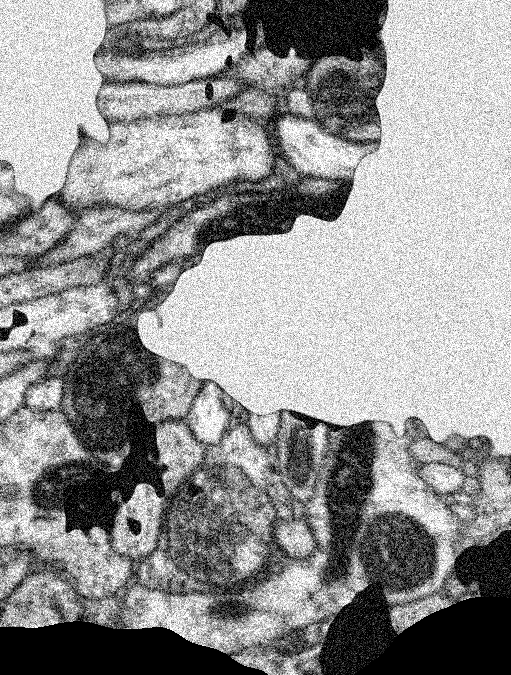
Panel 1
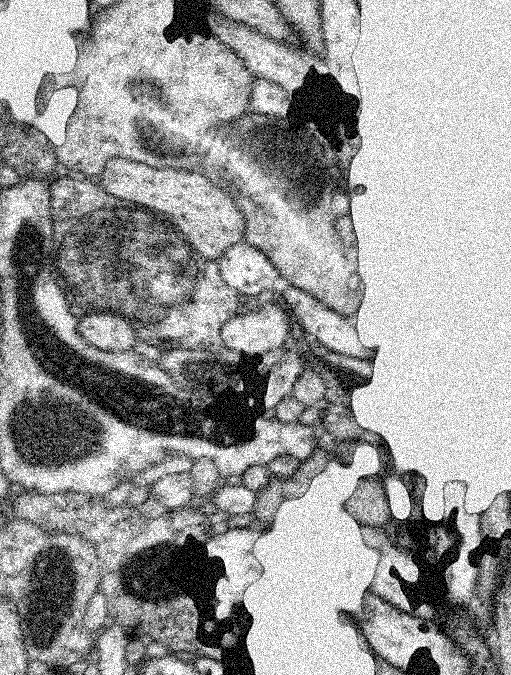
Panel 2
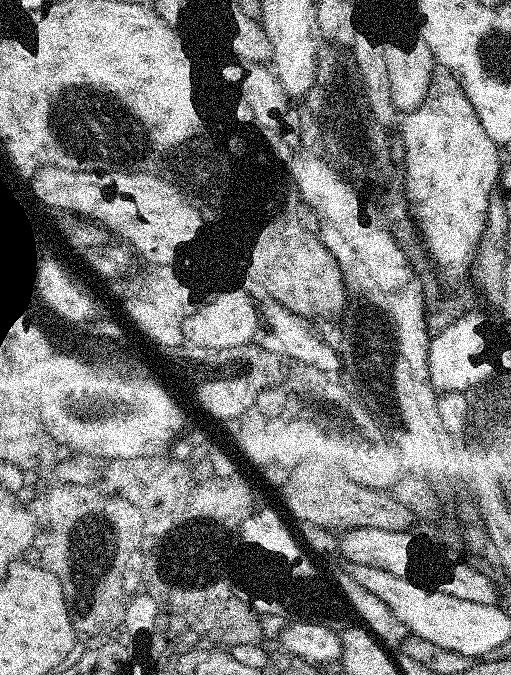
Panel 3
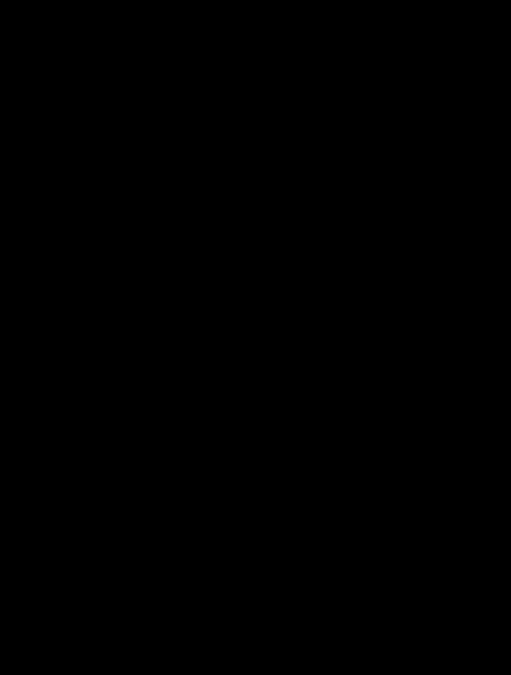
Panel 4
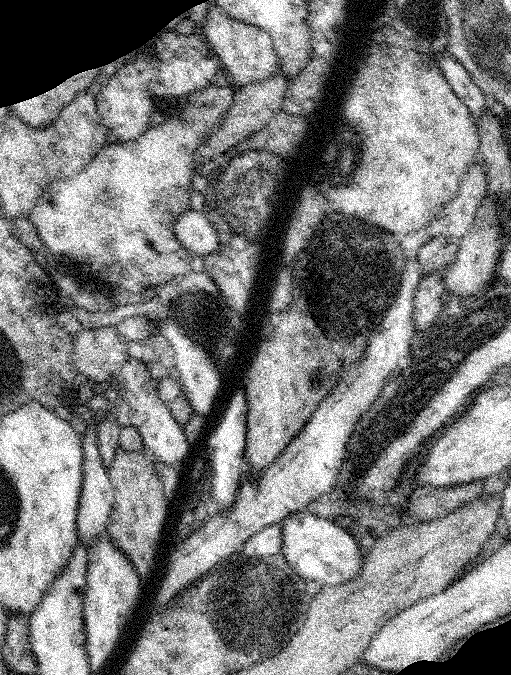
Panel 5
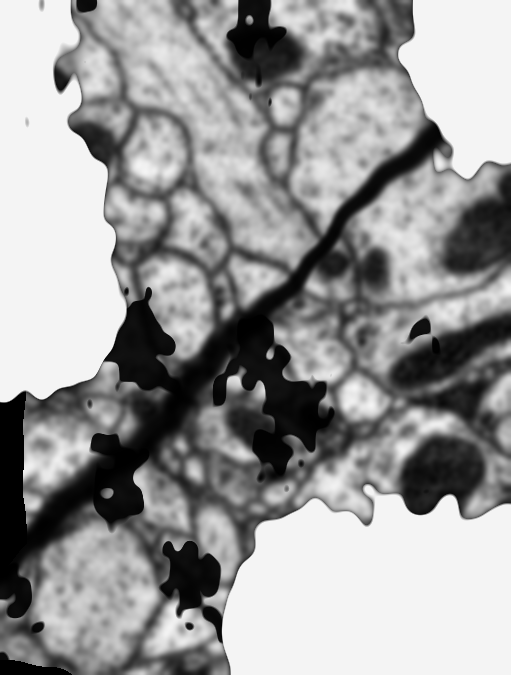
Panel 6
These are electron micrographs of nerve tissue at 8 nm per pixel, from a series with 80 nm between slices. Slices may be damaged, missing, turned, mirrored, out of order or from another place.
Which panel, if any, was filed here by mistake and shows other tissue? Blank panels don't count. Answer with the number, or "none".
6

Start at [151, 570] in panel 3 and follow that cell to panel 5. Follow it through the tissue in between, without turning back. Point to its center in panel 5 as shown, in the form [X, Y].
[11, 349]

